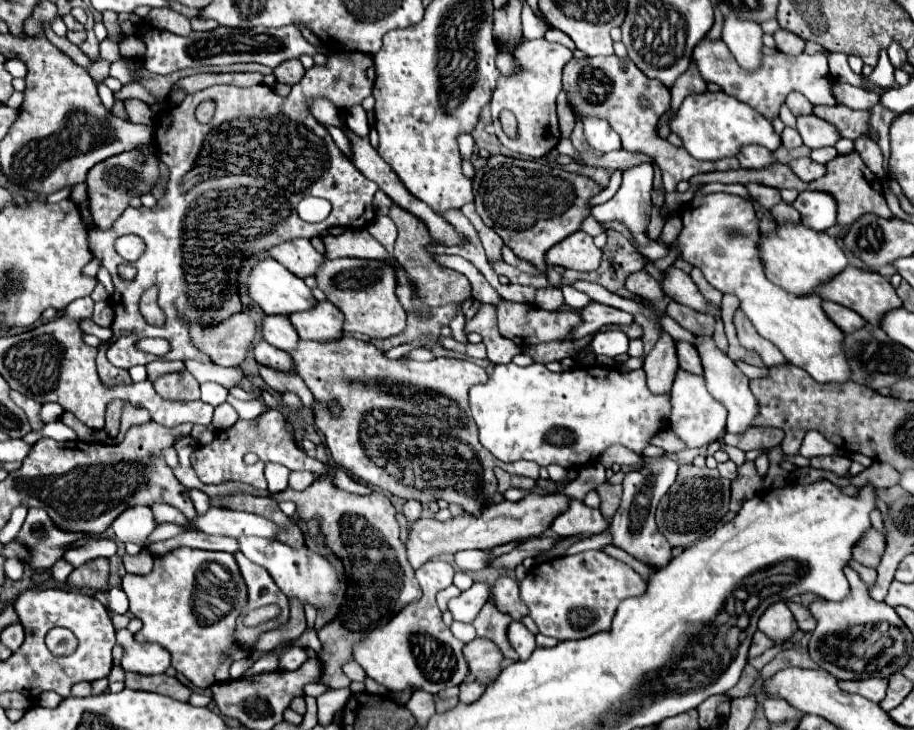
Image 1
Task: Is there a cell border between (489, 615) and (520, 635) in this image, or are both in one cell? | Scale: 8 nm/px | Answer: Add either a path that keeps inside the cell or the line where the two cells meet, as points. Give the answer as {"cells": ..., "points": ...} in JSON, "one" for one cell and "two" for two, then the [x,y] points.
{"cells":"two","points":[[514,620],[507,627],[506,636],[509,640],[509,643],[511,644],[511,647],[514,647],[514,650],[517,652],[518,660]]}

